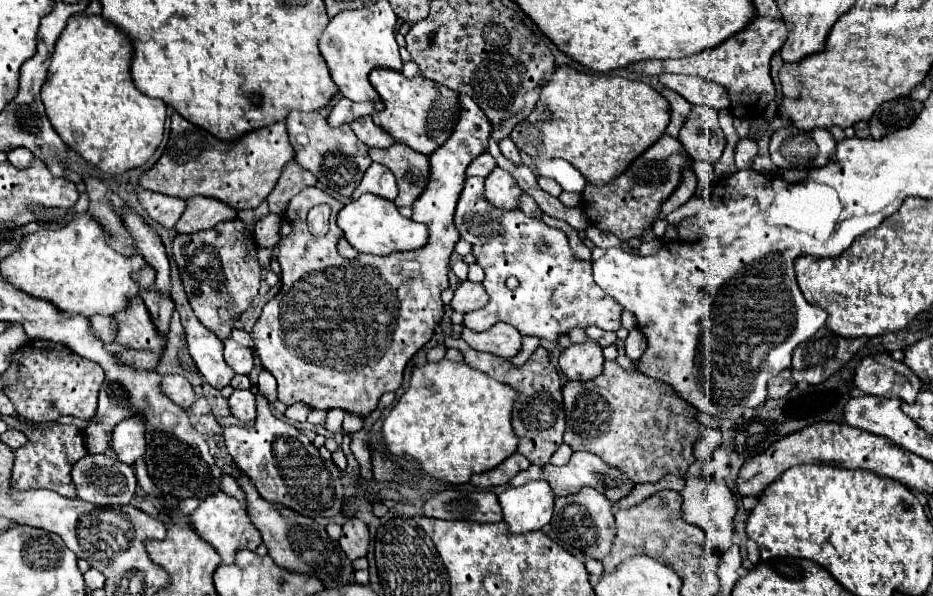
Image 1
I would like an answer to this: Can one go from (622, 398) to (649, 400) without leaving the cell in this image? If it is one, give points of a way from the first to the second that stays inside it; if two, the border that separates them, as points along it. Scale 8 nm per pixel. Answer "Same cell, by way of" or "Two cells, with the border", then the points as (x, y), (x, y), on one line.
Same cell, by way of (625, 395)

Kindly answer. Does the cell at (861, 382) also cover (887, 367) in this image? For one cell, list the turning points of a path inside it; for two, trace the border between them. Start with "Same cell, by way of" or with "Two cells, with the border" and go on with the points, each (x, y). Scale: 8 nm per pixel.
Same cell, by way of (861, 380)

